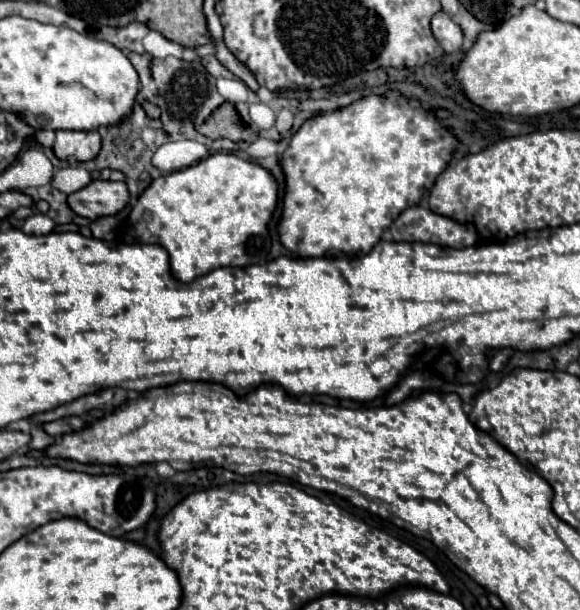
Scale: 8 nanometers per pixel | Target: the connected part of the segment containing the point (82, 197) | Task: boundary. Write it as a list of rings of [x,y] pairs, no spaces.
[[[93,181],[69,195],[69,207],[87,219],[115,215],[129,203],[129,189],[123,181]]]

